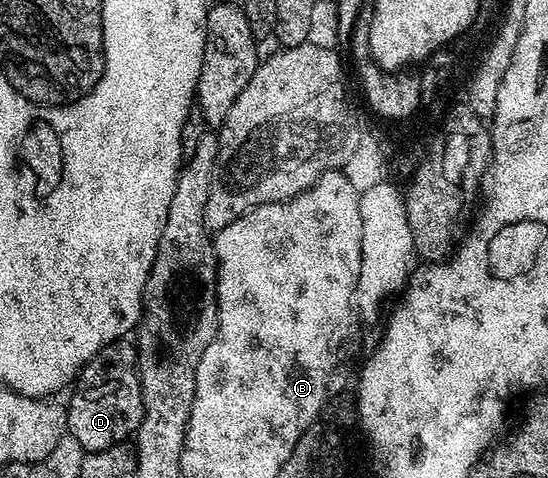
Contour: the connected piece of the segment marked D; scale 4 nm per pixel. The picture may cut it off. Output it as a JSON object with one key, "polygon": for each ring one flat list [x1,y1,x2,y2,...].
{"polygon":[[123,338,106,345,80,370,71,391,72,396,66,399,66,431,77,439,85,452,110,449,114,445,131,440,136,430,140,428,144,416,144,402,140,388,140,359,136,356,135,342]]}

